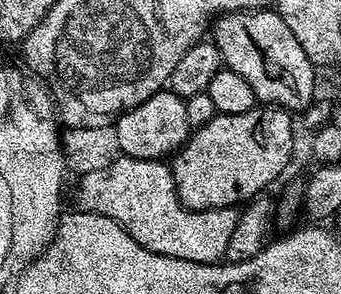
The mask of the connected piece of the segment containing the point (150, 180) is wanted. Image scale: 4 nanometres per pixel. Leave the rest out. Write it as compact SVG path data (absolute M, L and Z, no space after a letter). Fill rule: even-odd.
M120 156L104 170L81 175L78 182L76 206L79 211L102 214L103 217L118 222L144 249L179 260L194 261L199 264L217 263L225 255L239 218L240 212L237 207L208 208L205 212L185 208L177 198L172 169L163 161Z

